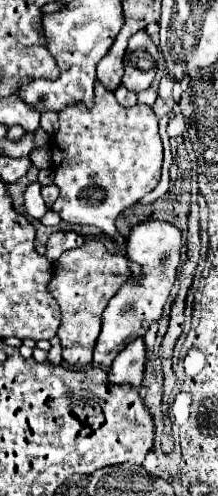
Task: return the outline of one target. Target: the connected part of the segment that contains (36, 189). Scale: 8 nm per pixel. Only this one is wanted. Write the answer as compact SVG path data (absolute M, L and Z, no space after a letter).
M31 183L25 191L25 207L27 213L31 213L33 217L43 217L47 213L45 201L41 197L41 185L39 183Z

